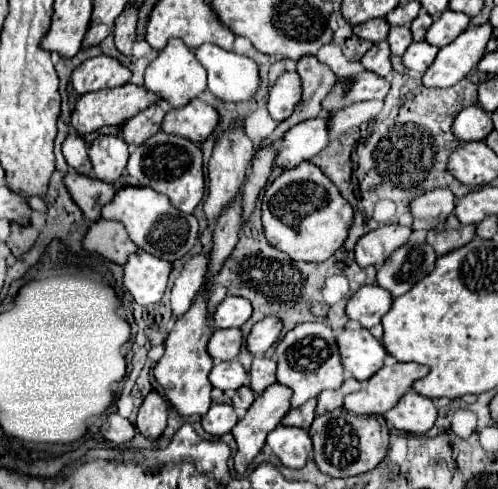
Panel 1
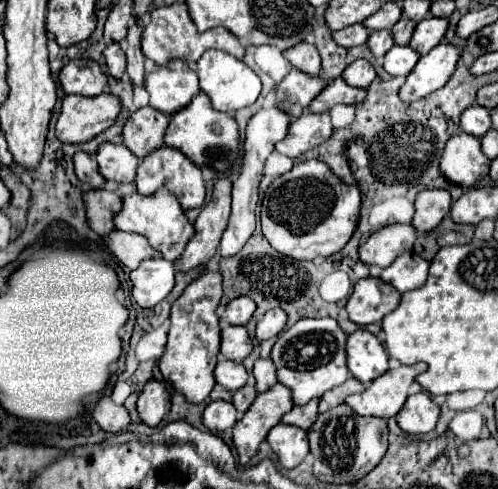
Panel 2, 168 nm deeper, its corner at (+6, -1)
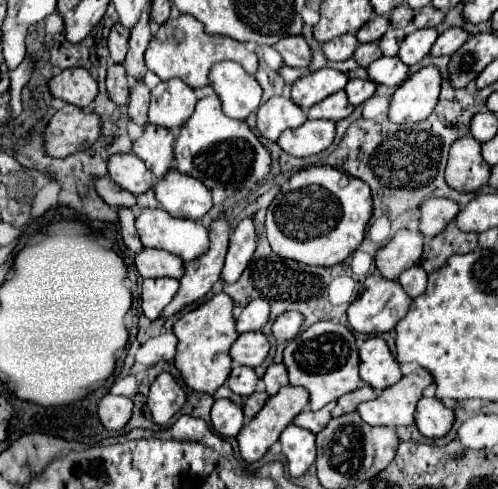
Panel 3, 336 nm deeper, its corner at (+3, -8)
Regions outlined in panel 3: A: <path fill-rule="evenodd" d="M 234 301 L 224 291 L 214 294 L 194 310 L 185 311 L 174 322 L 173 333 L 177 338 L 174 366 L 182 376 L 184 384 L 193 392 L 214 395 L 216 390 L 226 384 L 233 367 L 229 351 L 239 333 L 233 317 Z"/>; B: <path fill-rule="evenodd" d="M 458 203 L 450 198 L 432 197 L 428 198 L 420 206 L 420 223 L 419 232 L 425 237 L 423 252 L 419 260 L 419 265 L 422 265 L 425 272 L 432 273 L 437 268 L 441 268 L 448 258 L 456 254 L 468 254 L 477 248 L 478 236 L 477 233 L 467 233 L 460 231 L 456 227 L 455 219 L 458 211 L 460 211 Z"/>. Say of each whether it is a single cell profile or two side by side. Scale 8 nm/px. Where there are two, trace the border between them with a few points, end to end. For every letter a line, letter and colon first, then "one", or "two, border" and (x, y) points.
A: one
B: two, border (454, 221), (450, 221), (435, 235), (426, 238)

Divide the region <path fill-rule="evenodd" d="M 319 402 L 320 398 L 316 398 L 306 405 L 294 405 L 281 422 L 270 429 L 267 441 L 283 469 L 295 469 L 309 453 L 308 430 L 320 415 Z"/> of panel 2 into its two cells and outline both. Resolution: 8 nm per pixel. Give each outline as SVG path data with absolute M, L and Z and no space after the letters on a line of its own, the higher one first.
M316 398L306 403L306 405L294 405L289 412L283 415L281 422L288 425L300 425L301 429L309 430L315 420L318 419L318 415L320 415L318 412L319 402L320 398Z
M283 422L277 423L267 435L267 441L283 469L295 469L305 459L310 448L307 439L308 430Z

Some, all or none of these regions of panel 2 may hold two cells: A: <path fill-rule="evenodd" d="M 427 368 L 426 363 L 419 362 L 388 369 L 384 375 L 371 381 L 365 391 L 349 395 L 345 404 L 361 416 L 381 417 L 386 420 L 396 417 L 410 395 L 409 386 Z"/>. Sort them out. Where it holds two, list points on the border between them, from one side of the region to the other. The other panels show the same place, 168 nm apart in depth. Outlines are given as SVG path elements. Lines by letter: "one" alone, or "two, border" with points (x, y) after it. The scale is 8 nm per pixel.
A: one

